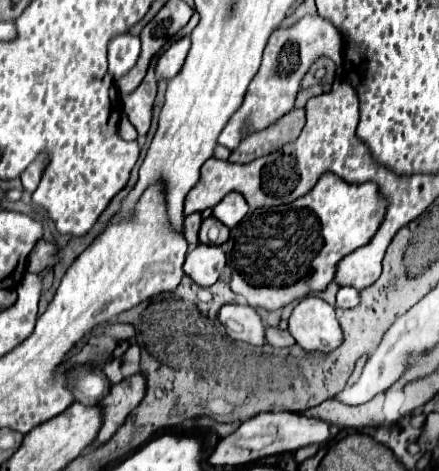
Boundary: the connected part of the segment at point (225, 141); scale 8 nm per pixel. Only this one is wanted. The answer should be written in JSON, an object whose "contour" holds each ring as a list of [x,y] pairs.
{"contour":[[[305,16],[289,28],[277,28],[267,42],[261,68],[255,74],[255,78],[251,80],[241,108],[229,118],[227,126],[223,128],[219,144],[233,150],[245,138],[243,130],[247,130],[249,134],[265,130],[269,124],[273,124],[283,114],[287,114],[295,106],[295,98],[297,98],[297,92],[299,92],[299,86],[301,86],[301,78],[305,76],[305,72],[309,70],[309,66],[313,64],[315,58],[329,56],[342,69],[342,44],[342,36],[339,34],[339,30],[333,24],[329,24],[327,20],[323,20],[321,16]]]}

